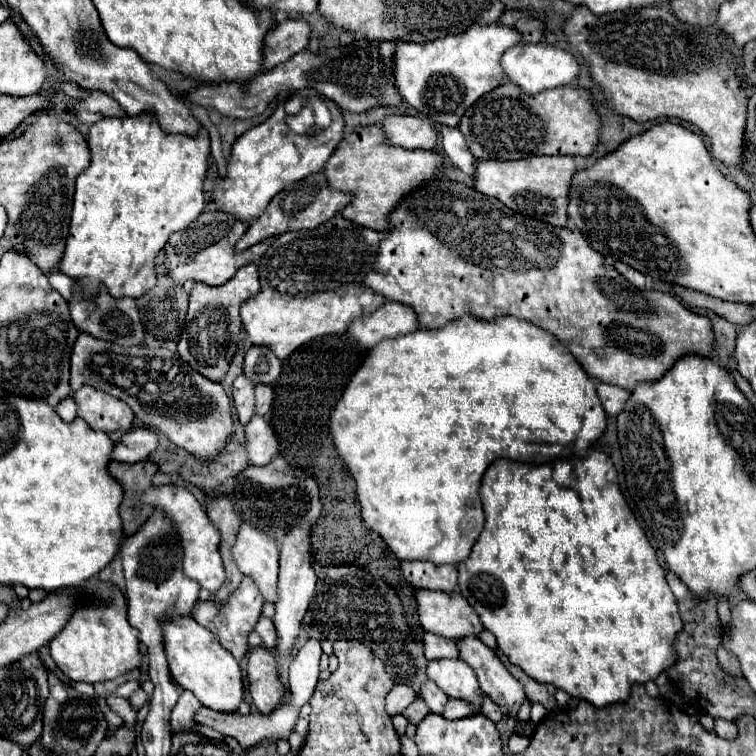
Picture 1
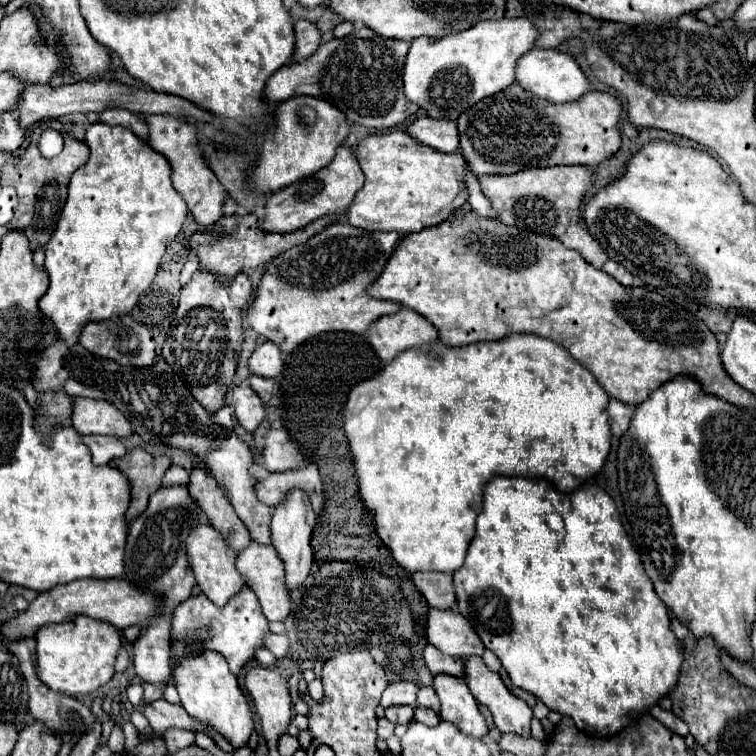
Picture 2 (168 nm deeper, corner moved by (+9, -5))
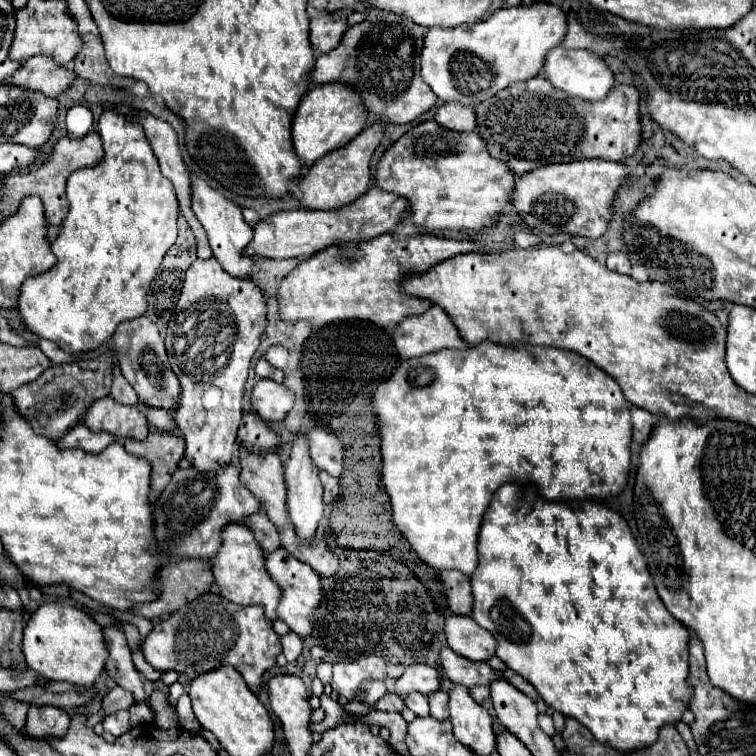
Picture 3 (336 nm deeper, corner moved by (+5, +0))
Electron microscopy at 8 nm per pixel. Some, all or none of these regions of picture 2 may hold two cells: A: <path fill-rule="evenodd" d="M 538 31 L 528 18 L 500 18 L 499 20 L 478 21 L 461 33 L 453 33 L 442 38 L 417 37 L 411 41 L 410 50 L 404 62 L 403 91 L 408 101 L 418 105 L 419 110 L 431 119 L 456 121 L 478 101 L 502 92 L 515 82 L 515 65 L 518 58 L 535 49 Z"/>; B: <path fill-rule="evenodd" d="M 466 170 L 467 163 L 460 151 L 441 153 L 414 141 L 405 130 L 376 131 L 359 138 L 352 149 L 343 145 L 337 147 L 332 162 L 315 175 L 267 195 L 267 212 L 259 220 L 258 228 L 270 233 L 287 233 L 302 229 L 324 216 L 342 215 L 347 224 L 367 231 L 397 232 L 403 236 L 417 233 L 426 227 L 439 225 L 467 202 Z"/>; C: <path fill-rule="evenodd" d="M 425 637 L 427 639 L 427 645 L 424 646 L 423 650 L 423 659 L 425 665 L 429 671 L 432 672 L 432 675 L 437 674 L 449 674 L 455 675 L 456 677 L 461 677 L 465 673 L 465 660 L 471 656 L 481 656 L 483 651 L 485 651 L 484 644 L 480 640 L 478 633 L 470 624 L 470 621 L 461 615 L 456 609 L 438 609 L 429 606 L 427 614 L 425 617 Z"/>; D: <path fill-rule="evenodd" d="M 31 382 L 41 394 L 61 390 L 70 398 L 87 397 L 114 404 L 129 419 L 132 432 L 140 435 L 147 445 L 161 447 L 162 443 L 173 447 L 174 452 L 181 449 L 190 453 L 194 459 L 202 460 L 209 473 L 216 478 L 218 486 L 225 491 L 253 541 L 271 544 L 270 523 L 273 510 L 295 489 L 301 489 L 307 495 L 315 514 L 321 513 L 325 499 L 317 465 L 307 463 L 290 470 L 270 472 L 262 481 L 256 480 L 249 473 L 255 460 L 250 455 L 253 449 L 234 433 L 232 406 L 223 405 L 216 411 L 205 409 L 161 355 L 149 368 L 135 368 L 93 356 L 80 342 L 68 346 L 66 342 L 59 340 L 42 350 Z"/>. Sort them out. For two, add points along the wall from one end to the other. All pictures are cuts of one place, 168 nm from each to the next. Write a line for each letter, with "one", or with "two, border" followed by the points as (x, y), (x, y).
A: one
B: two, border (352, 149), (364, 179), (343, 216)
C: two, border (427, 643), (430, 642), (441, 652), (460, 656), (464, 660)
D: two, border (257, 480), (253, 485), (253, 492), (273, 509)

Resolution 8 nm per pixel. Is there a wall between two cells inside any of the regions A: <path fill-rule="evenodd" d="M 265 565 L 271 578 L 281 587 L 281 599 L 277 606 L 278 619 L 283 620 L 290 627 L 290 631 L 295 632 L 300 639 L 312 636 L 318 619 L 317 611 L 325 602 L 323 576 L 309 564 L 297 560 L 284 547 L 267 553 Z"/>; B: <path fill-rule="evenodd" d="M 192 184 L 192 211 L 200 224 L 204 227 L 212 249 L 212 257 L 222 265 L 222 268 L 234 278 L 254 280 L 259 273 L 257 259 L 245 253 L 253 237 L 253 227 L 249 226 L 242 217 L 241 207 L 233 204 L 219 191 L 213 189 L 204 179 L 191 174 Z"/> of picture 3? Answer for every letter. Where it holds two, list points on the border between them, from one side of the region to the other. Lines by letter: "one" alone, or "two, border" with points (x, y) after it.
A: one
B: one

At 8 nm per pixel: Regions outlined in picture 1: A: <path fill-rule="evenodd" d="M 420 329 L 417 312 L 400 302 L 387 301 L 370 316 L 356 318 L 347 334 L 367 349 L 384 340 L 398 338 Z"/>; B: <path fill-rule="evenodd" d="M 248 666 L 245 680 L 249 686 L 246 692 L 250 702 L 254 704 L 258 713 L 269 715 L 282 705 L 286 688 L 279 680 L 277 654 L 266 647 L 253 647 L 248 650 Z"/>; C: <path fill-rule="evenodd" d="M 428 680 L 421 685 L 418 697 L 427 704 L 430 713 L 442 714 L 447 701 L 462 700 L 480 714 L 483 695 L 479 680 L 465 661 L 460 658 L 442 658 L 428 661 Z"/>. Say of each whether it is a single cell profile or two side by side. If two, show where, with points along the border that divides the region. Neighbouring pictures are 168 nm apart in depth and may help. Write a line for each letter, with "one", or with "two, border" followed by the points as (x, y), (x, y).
A: one
B: one
C: two, border (428, 679), (439, 688), (450, 698)

